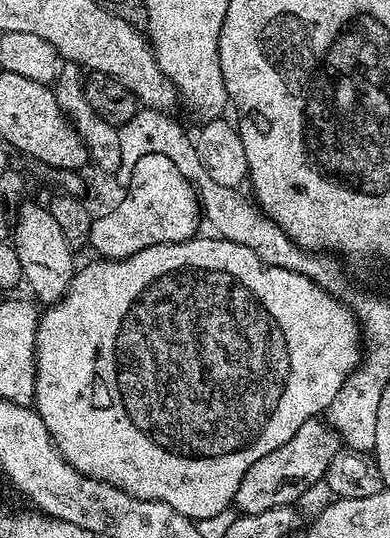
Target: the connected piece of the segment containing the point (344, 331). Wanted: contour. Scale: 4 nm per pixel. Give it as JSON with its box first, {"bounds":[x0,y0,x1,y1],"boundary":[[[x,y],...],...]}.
{"bounds":[33,236,361,520],"boundary":[[[196,236],[188,238],[186,242],[167,242],[163,246],[146,246],[144,250],[128,258],[94,260],[95,262],[89,263],[88,266],[80,265],[71,278],[71,283],[63,299],[48,305],[44,309],[47,311],[42,311],[35,337],[35,401],[33,409],[41,416],[45,428],[52,440],[55,441],[55,447],[59,449],[61,456],[74,470],[85,476],[113,484],[119,490],[129,492],[129,496],[169,504],[169,508],[177,508],[177,512],[181,512],[181,516],[192,520],[216,516],[217,512],[230,507],[235,500],[237,484],[241,484],[241,476],[245,476],[245,472],[249,472],[249,468],[253,468],[253,464],[257,464],[257,460],[261,460],[261,456],[269,456],[269,452],[273,452],[273,448],[281,448],[281,444],[285,444],[285,440],[293,440],[297,428],[301,428],[301,424],[305,424],[305,420],[319,418],[326,412],[333,404],[333,396],[337,396],[337,392],[341,392],[345,380],[358,366],[361,357],[361,331],[358,321],[351,307],[343,305],[330,289],[322,290],[314,282],[314,277],[298,274],[295,271],[287,271],[285,268],[271,267],[269,264],[263,263],[249,248],[245,248],[241,244],[231,243],[218,236],[210,237]]]}

